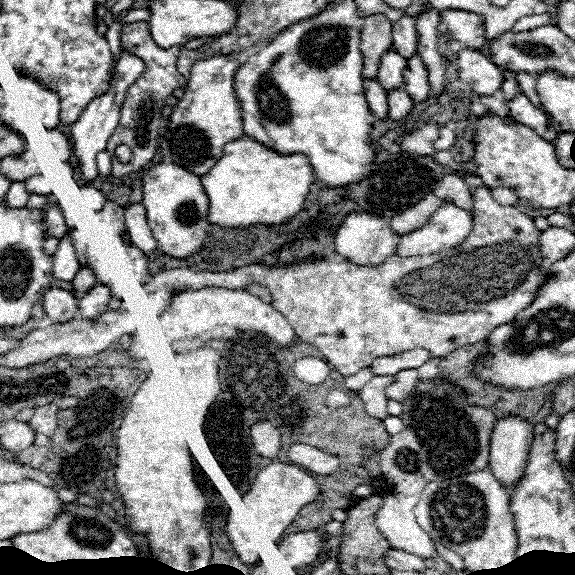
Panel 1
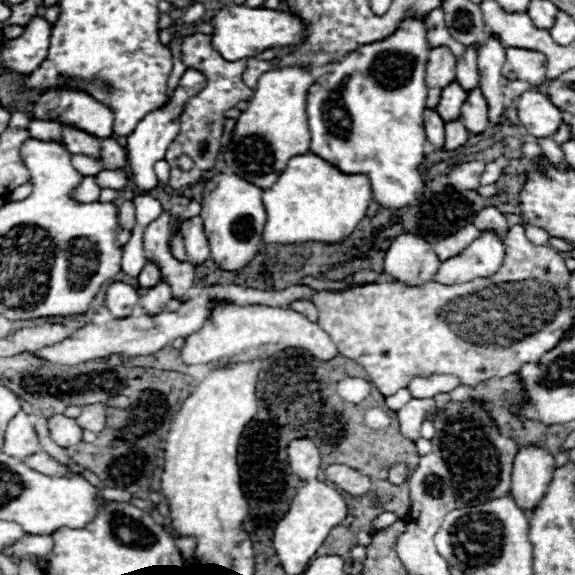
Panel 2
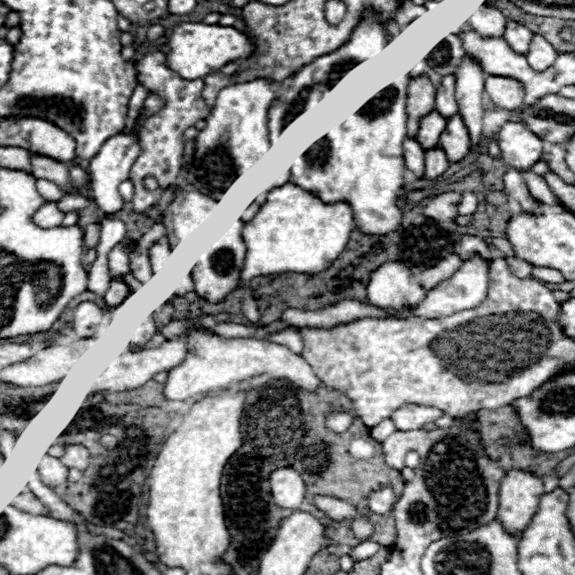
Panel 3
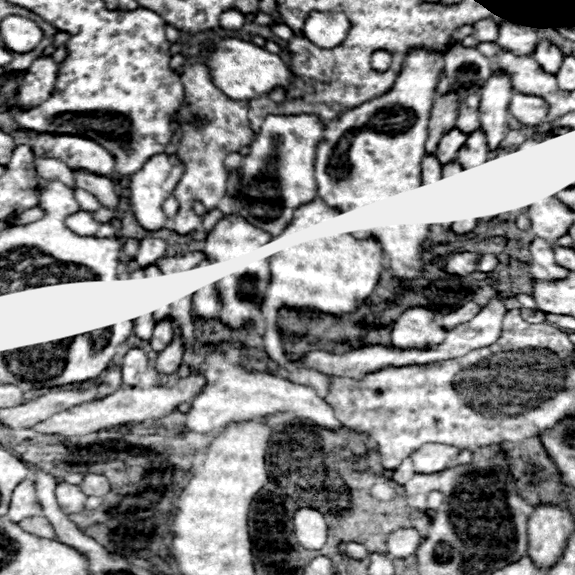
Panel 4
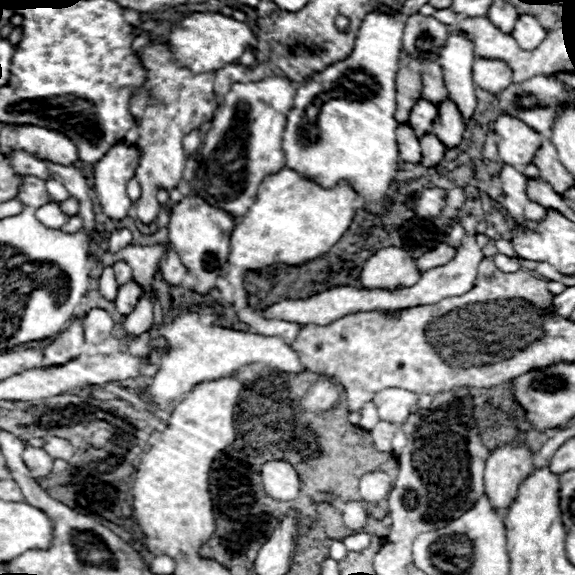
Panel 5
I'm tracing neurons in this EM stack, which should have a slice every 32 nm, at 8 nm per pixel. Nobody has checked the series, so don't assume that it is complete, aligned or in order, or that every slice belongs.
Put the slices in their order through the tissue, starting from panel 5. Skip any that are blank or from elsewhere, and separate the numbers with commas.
5, 4, 3, 2, 1

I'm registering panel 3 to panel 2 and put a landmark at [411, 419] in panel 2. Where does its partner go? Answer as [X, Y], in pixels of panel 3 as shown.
[396, 450]

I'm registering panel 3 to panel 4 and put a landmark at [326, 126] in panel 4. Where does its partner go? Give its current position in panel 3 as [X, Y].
[281, 85]

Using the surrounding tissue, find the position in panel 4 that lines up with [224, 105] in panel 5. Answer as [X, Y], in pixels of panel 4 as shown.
[258, 133]

